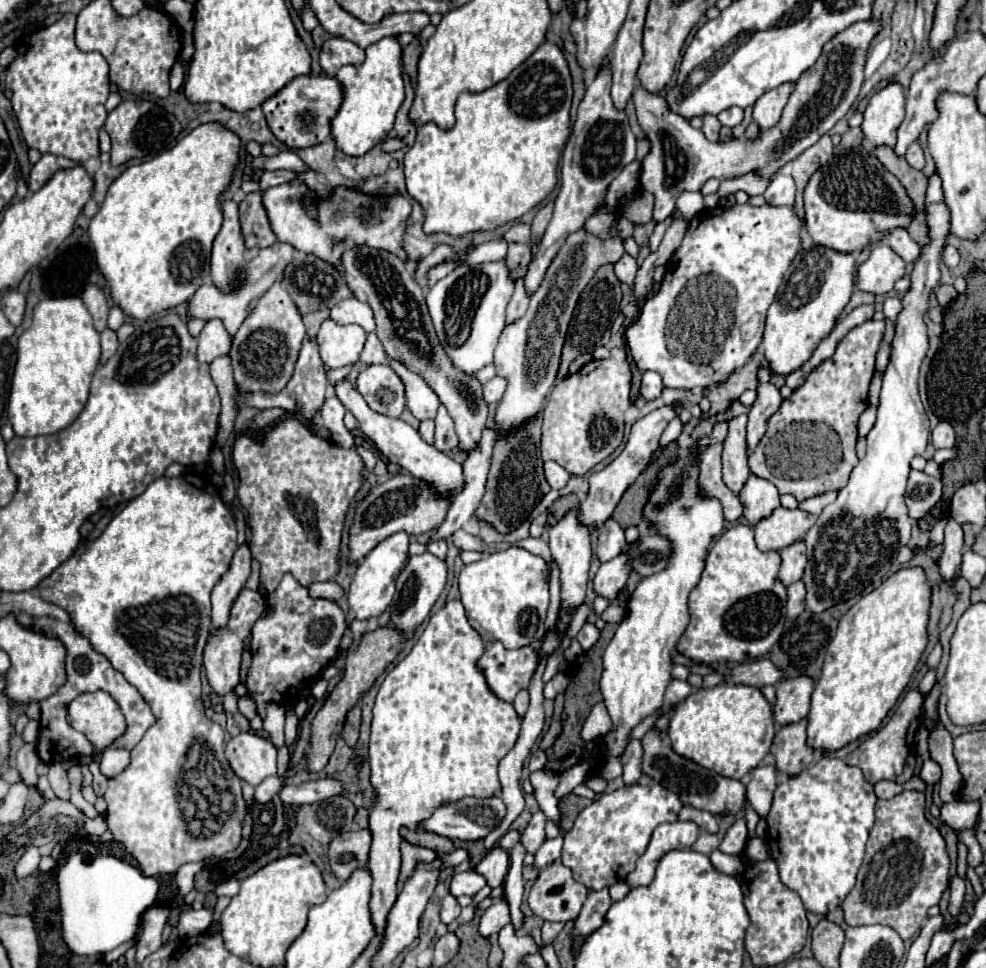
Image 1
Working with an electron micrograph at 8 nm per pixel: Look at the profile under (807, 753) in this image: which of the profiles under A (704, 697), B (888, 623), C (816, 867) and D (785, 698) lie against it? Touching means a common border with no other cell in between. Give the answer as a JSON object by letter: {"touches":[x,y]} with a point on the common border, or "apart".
{"A":{"touches":[772,741]},"B":{"touches":[806,736]},"C":{"touches":[802,770]},"D":{"touches":[792,722]}}

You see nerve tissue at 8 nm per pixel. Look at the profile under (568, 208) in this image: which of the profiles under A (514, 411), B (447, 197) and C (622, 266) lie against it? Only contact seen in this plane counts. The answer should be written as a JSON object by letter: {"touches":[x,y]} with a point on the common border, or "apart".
{"A":{"touches":[555,257]},"B":{"touches":[561,157]},"C":"apart"}

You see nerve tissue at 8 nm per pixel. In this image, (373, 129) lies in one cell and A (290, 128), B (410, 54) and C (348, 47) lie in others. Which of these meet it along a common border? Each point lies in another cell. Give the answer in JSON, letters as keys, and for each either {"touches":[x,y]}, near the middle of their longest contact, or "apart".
{"A":{"touches":[339,105]},"B":{"touches":[401,60]},"C":{"touches":[352,64]}}

